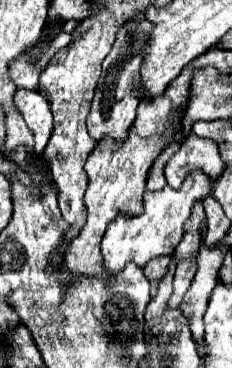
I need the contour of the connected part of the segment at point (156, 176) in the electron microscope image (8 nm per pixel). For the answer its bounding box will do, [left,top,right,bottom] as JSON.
[146,143,178,191]

